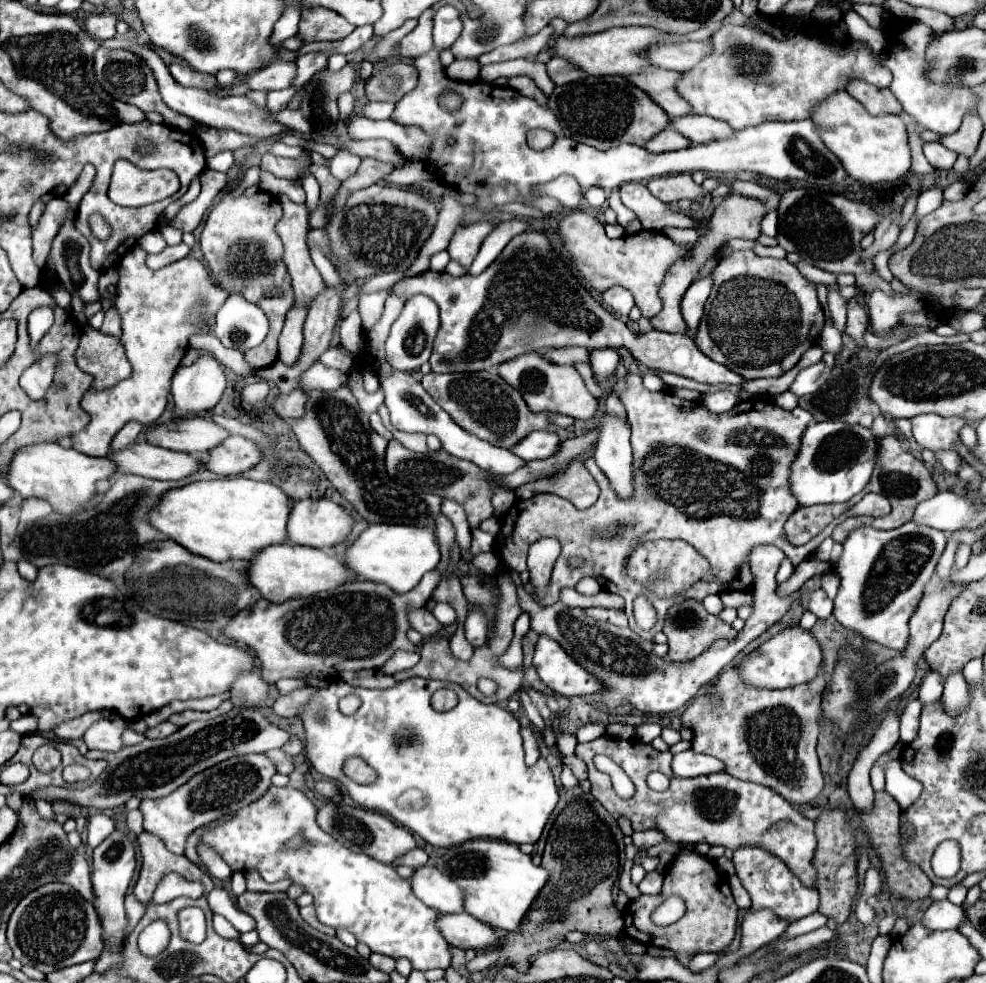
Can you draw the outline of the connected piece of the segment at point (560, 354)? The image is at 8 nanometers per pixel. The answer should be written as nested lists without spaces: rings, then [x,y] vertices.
[[[568,347],[568,349],[550,349],[542,353],[544,359],[560,365],[576,365],[576,363],[588,363],[588,351],[580,347]]]

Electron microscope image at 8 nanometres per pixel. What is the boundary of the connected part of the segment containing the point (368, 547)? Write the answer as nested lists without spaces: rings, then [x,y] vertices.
[[[376,523],[370,525],[344,555],[344,563],[366,581],[384,583],[396,593],[406,593],[414,589],[426,571],[436,569],[440,561],[438,541],[432,527],[414,527],[414,525],[392,525]]]

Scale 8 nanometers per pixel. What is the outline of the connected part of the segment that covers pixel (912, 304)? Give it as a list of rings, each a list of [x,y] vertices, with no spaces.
[[[874,291],[868,301],[868,313],[870,313],[870,329],[874,333],[886,333],[888,329],[896,327],[900,323],[902,311],[918,311],[924,305],[910,295],[896,295],[890,297],[882,291]]]

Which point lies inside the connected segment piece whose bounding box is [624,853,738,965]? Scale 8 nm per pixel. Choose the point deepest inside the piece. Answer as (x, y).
(710, 922)

